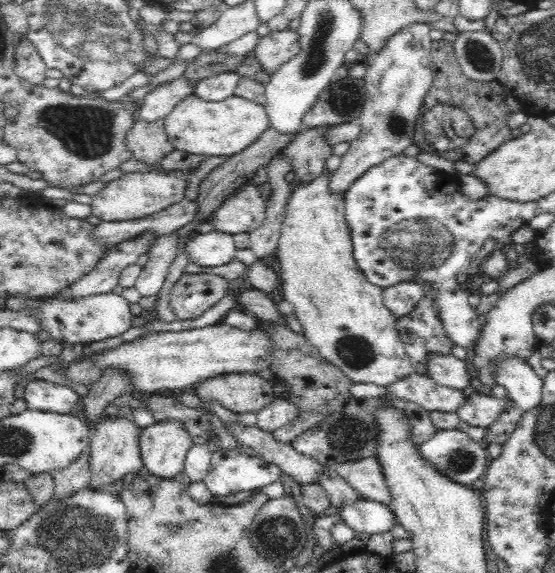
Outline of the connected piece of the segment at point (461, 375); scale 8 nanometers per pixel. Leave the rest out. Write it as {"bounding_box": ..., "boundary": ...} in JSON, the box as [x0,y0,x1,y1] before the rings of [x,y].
{"bounding_box":[426,353,470,391],"boundary":[[[450,353],[428,354],[426,370],[437,385],[460,391],[470,385],[466,363]]]}

